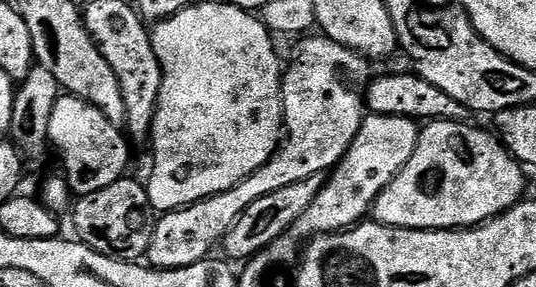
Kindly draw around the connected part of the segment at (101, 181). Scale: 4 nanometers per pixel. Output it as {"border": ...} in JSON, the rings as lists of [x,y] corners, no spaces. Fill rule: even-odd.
{"border":[[[65,93],[55,101],[51,112],[49,142],[54,148],[57,146],[57,151],[65,162],[64,174],[70,188],[78,196],[107,189],[107,185],[119,181],[128,172],[125,170],[129,167],[130,144],[122,128],[112,123],[98,107],[76,95]]]}

